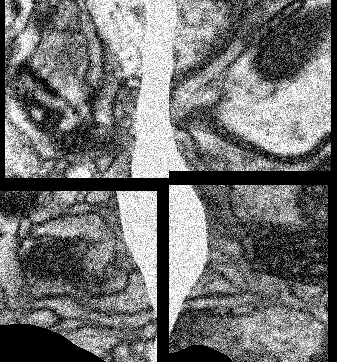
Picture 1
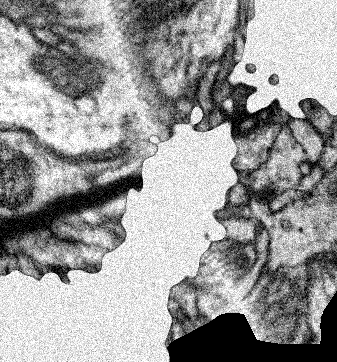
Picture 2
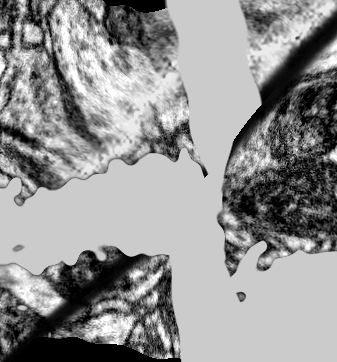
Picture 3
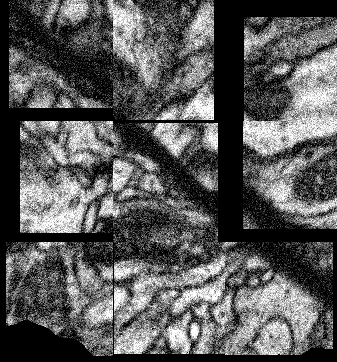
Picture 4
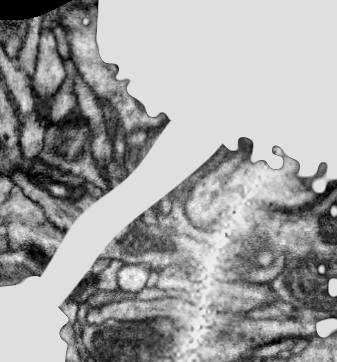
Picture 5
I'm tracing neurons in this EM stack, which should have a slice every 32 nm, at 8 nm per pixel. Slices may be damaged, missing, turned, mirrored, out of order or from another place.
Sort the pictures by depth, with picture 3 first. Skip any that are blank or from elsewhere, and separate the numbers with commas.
3, 1, 5, 2, 4

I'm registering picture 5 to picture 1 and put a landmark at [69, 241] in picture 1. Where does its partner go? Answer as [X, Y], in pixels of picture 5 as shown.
[139, 324]

